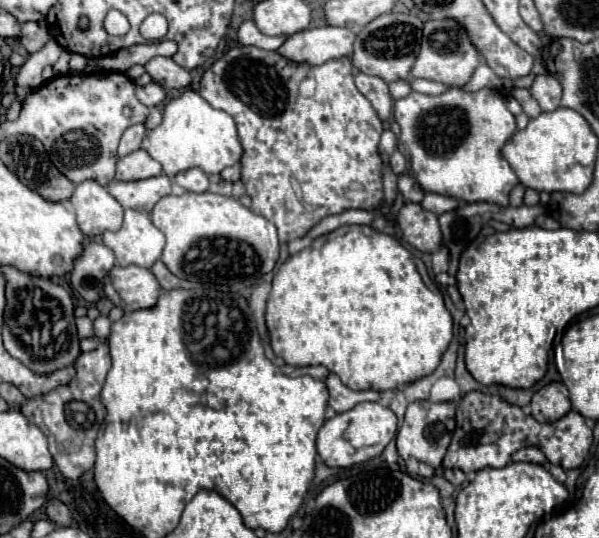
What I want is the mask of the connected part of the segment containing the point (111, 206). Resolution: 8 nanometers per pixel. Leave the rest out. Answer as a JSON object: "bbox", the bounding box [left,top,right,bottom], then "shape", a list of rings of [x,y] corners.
{"bbox":[69,181,123,237],"shape":[[[95,181],[79,183],[69,201],[75,209],[77,225],[87,237],[99,237],[103,231],[117,231],[123,223],[123,207]]]}

